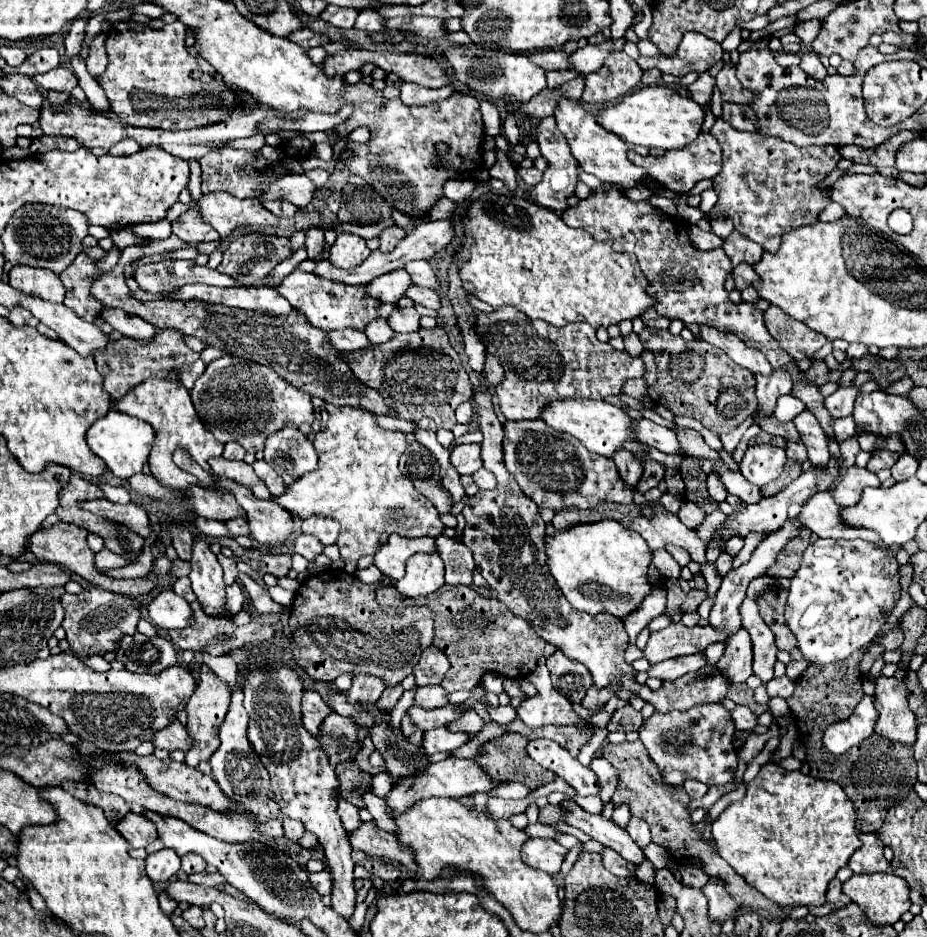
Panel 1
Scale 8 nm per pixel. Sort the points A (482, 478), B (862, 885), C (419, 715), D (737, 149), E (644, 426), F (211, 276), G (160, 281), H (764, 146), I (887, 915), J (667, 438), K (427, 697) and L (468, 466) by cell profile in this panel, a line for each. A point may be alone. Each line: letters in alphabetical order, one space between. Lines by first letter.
A
B I
C
D H
E J
F G
K
L

